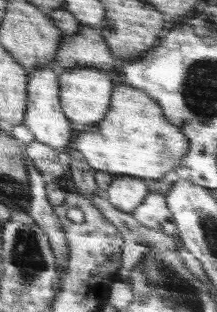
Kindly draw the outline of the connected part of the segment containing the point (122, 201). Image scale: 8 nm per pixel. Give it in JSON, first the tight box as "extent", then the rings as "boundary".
{"extent":[104,176,151,214],"boundary":[[[117,176],[104,191],[104,196],[113,207],[131,214],[150,193],[149,184],[151,181],[146,181],[143,178]]]}

